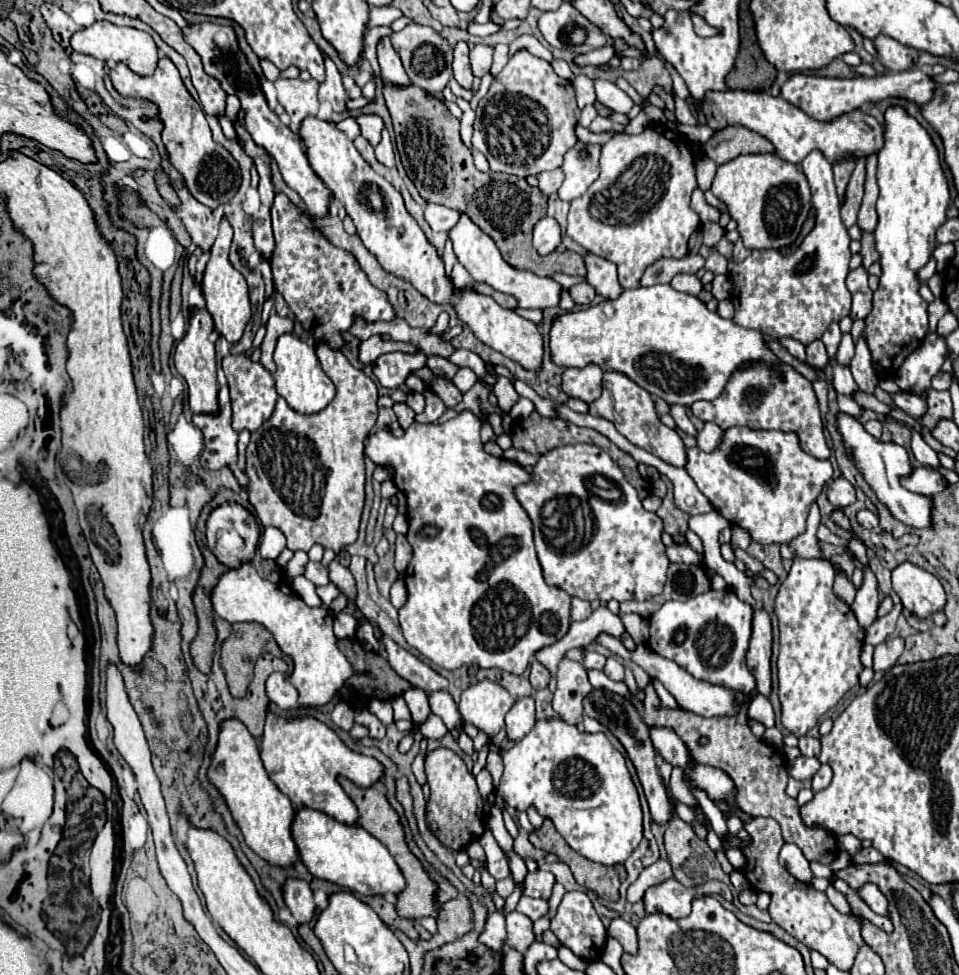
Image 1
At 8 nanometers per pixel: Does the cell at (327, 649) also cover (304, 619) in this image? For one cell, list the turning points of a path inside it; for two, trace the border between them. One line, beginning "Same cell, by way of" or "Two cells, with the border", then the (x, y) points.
Same cell, by way of (311, 634)

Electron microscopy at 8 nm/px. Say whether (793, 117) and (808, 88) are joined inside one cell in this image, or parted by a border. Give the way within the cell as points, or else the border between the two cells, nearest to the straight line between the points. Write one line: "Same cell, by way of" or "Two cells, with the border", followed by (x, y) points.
Two cells, with the border (781, 95), (787, 102), (794, 104), (797, 108), (803, 110), (805, 114), (811, 116), (811, 118), (815, 118), (815, 120), (829, 121), (839, 116)

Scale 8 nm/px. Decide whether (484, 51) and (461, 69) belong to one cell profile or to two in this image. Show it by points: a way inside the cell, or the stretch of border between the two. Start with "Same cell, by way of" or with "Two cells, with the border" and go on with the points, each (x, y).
Two cells, with the border (470, 50), (470, 65), (472, 66), (472, 73), (474, 74), (474, 76)

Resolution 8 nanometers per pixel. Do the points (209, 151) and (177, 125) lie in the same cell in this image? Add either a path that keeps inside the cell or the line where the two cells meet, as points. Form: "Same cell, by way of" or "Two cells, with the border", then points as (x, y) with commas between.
Same cell, by way of (199, 148)

